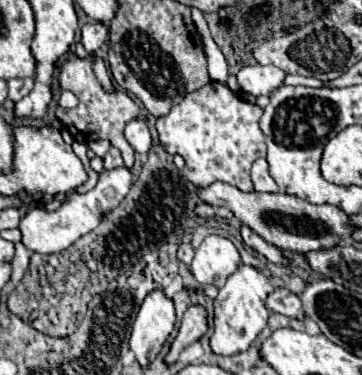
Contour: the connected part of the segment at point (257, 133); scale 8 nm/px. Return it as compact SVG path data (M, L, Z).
M211 82L183 98L179 106L173 106L171 114L157 118L157 132L159 132L159 142L169 154L179 154L185 158L185 168L183 176L195 184L197 188L207 188L213 182L227 182L231 186L237 186L241 192L251 192L253 182L251 182L251 164L257 158L263 158L267 154L265 138L259 128L259 118L263 110L257 104L241 100L237 94L233 94L225 84Z

